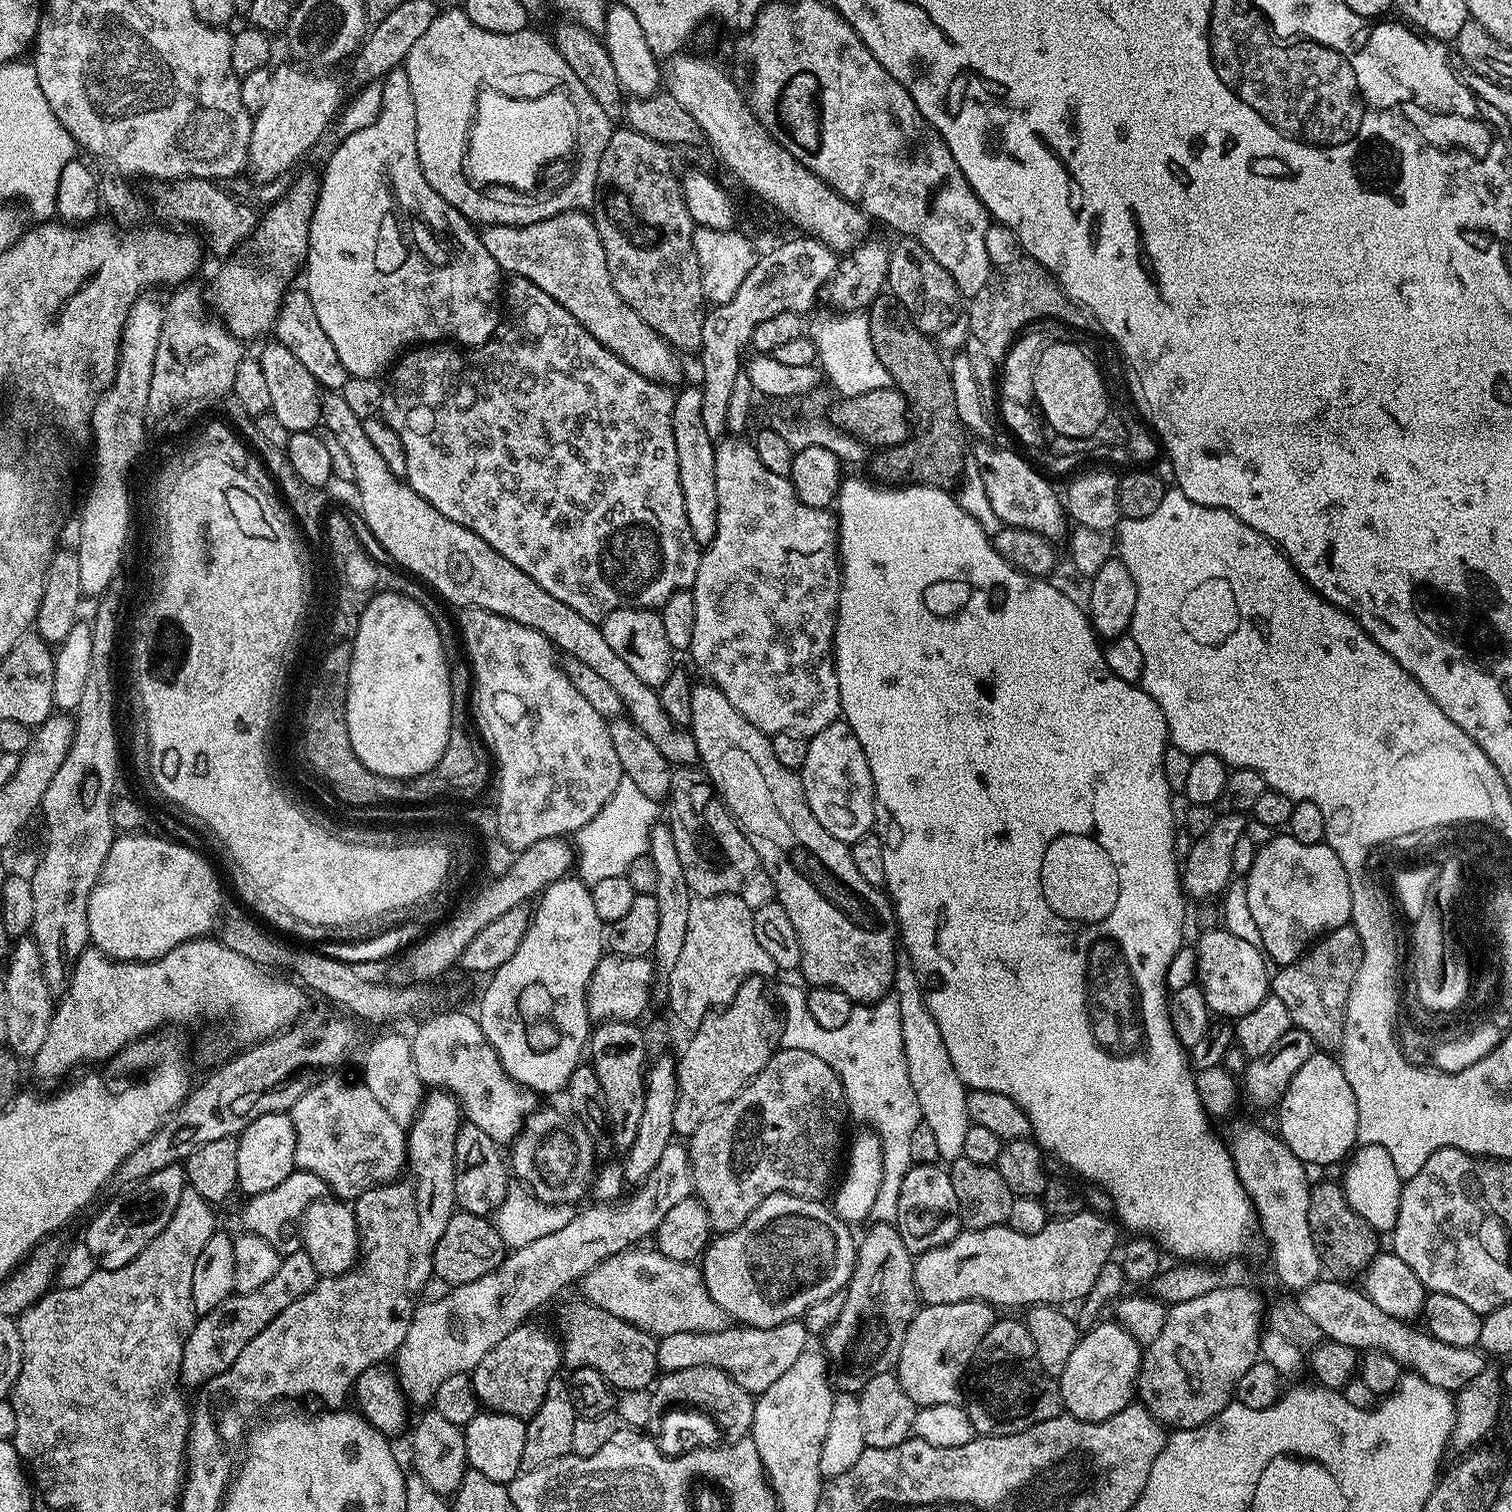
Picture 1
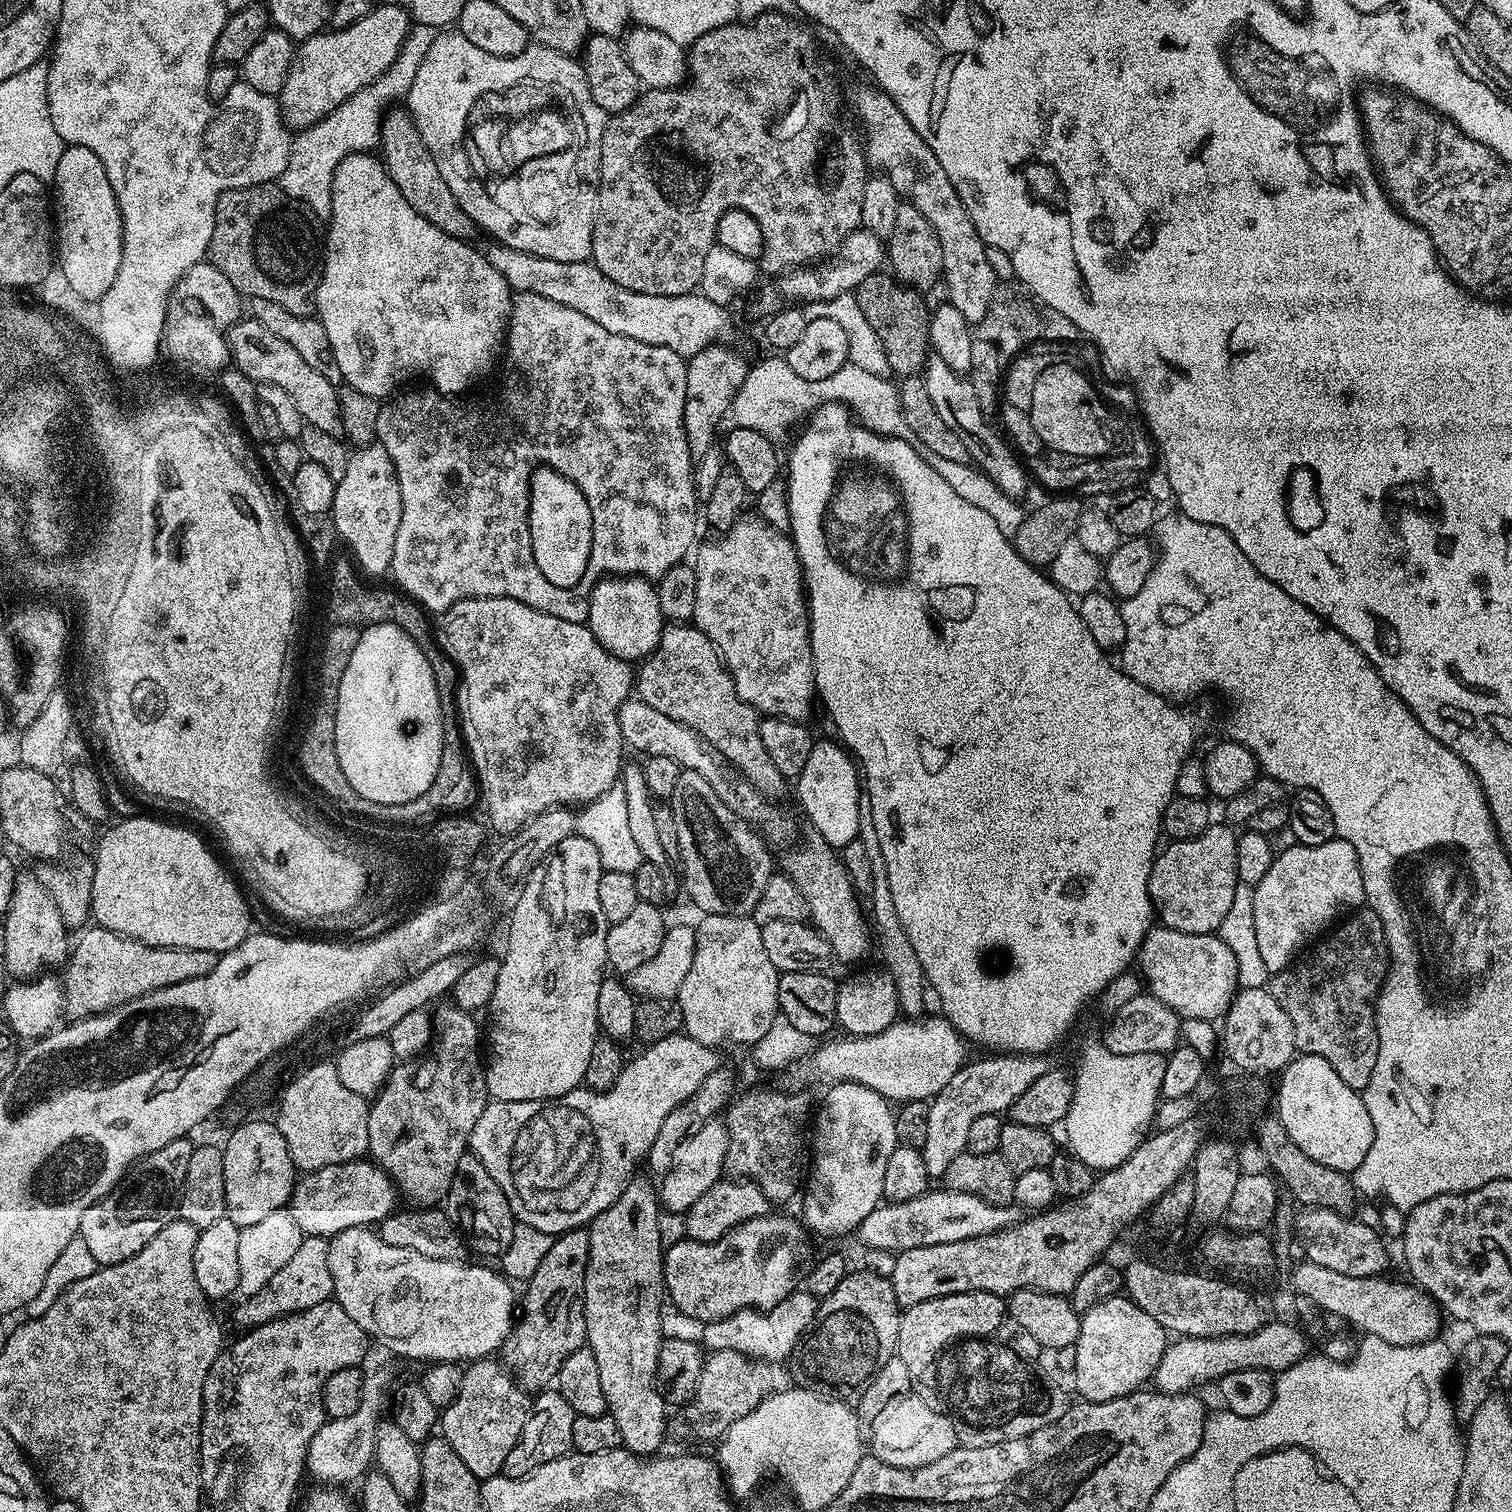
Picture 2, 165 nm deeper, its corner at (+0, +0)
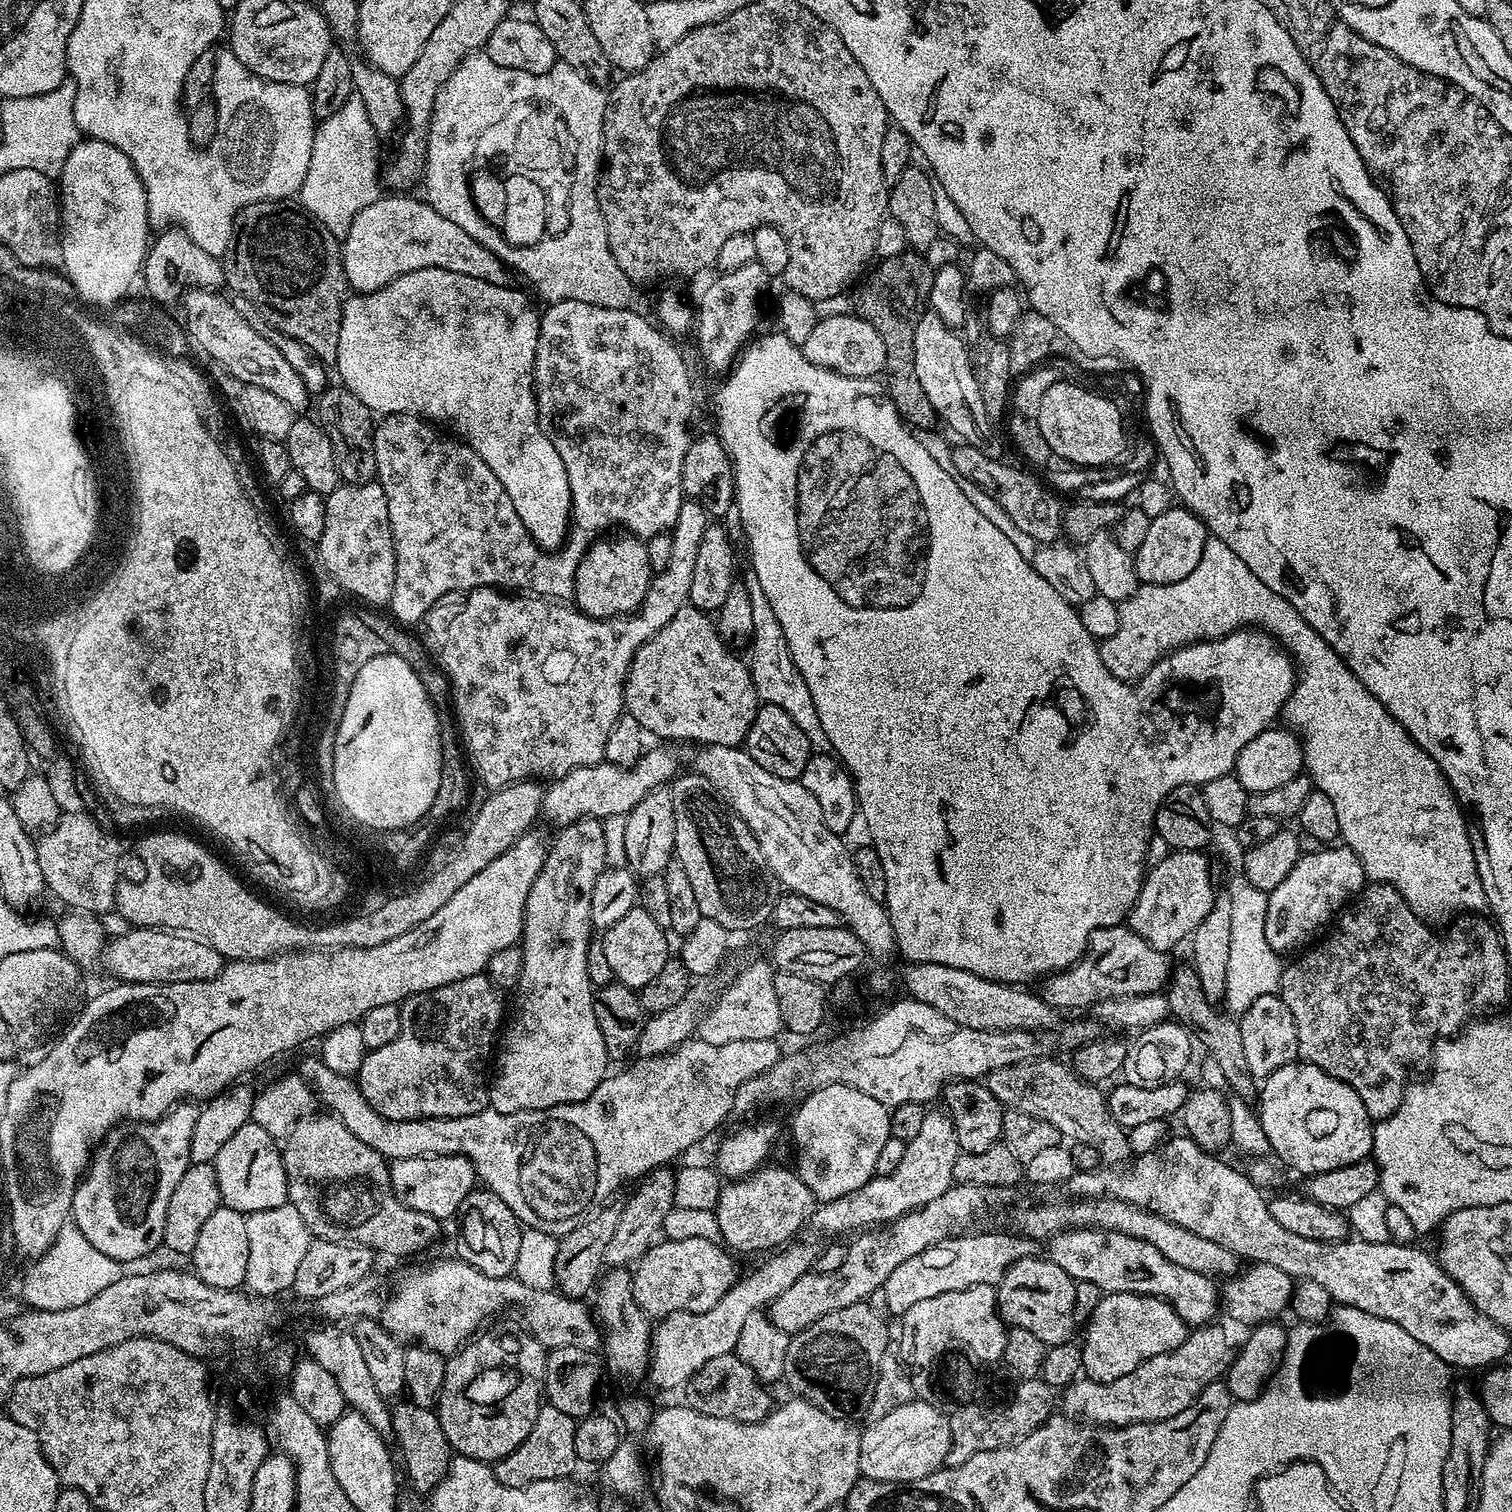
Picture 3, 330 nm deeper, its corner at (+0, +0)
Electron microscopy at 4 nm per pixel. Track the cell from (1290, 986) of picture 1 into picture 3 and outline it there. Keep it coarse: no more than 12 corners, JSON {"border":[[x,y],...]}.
{"border":[[1372,882],[1281,971],[1299,1059],[1373,1121],[1510,961]]}

